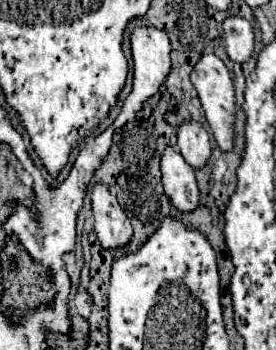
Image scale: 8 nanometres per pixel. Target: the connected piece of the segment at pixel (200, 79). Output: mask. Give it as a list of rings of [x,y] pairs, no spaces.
[[[204,54],[194,64],[190,72],[190,80],[198,92],[198,98],[202,102],[202,108],[206,112],[206,120],[210,122],[210,128],[214,132],[214,138],[222,150],[232,148],[232,122],[234,122],[234,88],[232,78],[224,62],[216,54]]]

